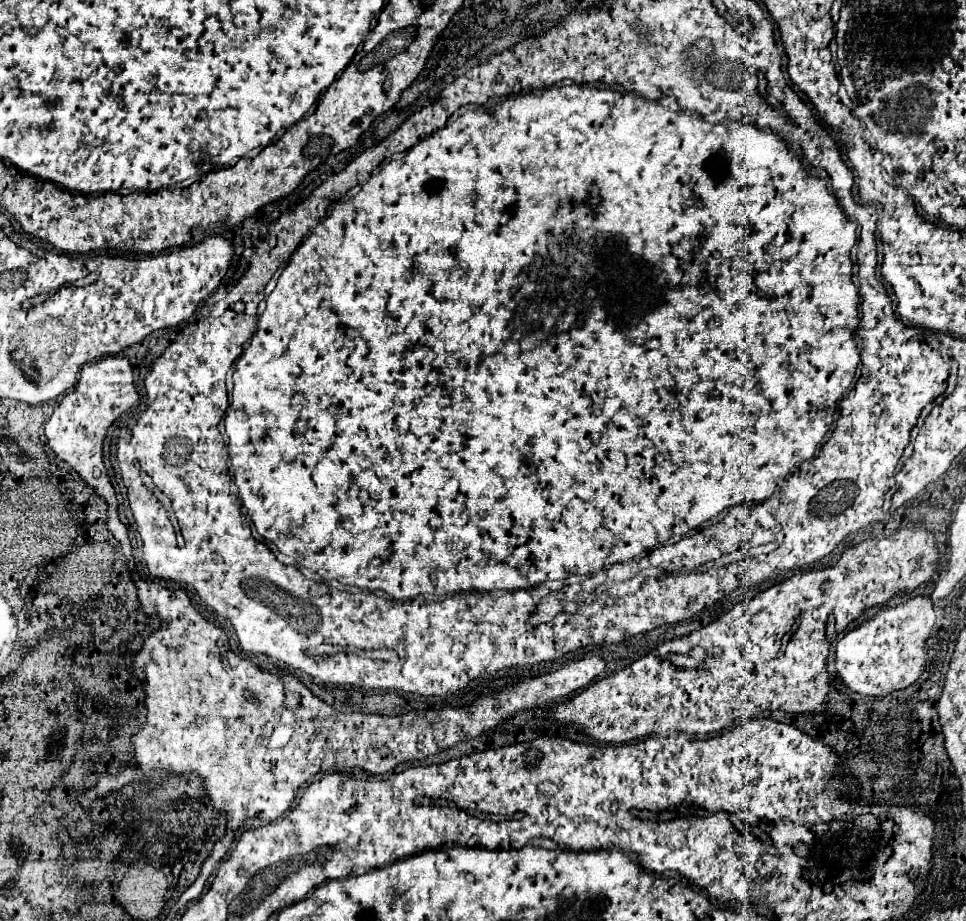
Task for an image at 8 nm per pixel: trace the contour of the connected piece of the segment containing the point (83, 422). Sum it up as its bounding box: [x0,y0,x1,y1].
[46,355,138,559]

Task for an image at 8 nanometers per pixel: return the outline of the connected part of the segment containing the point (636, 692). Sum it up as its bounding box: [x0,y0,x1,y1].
[552,529,940,743]

